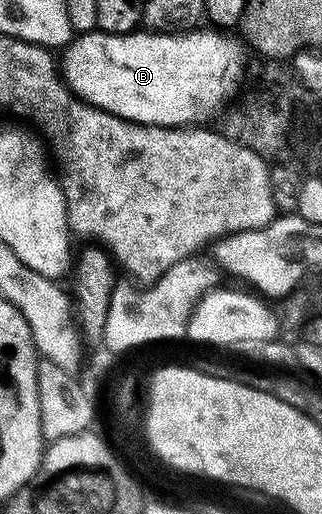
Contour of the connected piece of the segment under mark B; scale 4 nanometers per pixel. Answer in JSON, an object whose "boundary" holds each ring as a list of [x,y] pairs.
{"boundary":[[[95,30],[92,32],[84,32],[75,35],[70,43],[60,52],[60,71],[62,79],[71,92],[80,99],[91,104],[94,108],[104,110],[113,116],[119,116],[121,120],[130,120],[134,124],[145,124],[146,126],[160,126],[161,128],[184,128],[187,126],[198,126],[217,110],[221,104],[226,104],[238,92],[238,87],[242,84],[242,75],[246,72],[246,52],[248,48],[241,39],[235,38],[233,35],[227,34],[222,30],[209,30],[210,32],[198,32],[199,30],[187,30],[185,32],[152,32],[149,30],[141,30],[142,32],[126,32],[130,30],[118,30],[122,32],[102,32],[103,30]]]}

